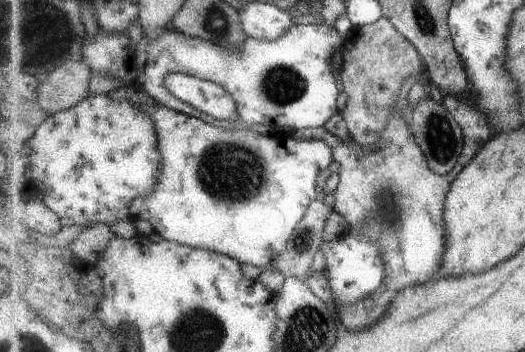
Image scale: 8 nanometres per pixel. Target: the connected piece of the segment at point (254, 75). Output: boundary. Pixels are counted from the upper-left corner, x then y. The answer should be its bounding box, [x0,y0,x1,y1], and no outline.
[137,24,345,132]

